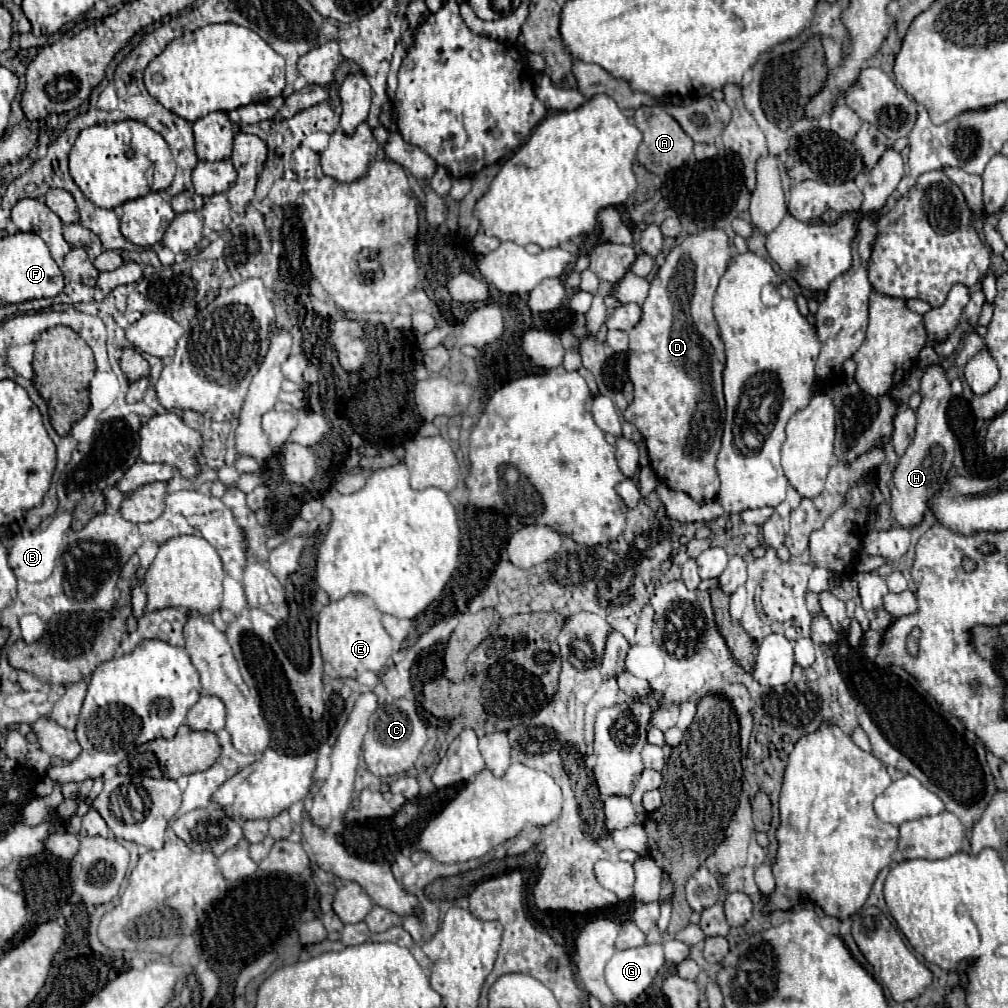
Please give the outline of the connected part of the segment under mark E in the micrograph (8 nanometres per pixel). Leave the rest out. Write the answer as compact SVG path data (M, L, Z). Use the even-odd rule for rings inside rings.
M349 593L339 601L327 603L319 613L319 643L323 661L329 663L341 679L355 679L363 671L379 671L391 657L393 641L381 625L381 613L367 595Z

